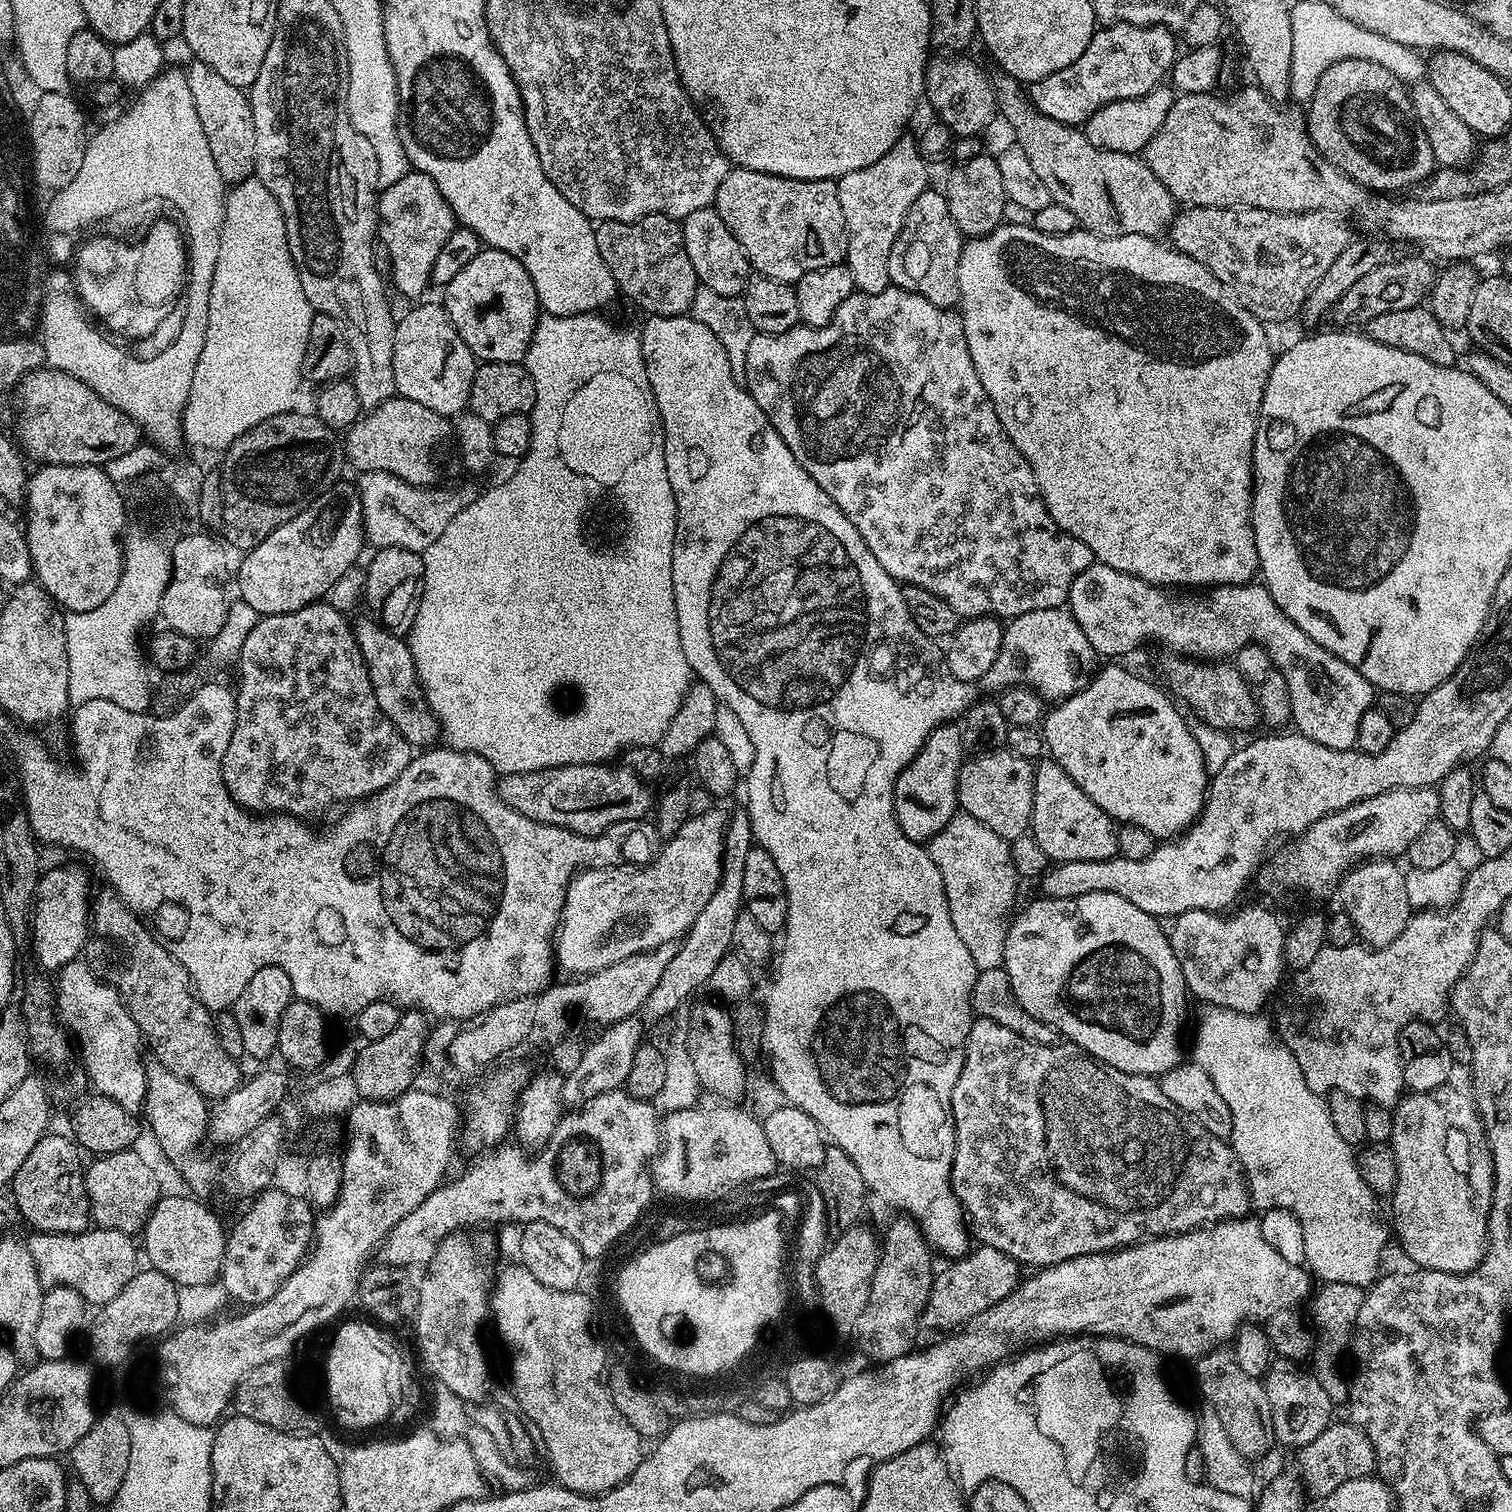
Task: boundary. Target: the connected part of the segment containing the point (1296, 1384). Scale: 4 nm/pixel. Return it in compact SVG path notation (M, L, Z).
M1273 1359L1268 1375L1262 1380L1266 1398L1270 1402L1272 1415L1272 1434L1277 1445L1285 1444L1288 1448L1305 1448L1322 1430L1333 1423L1334 1405L1331 1398L1322 1390L1318 1378L1307 1367L1295 1360Z

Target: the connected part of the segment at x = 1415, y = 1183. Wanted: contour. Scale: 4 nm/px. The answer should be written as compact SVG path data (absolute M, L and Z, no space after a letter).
M1452 1087L1408 1092L1392 1108L1394 1130L1390 1147L1396 1159L1396 1188L1390 1197L1390 1224L1395 1239L1396 1236L1400 1239L1401 1250L1416 1263L1413 1265L1417 1269L1464 1276L1484 1261L1484 1251L1488 1249L1488 1215L1496 1172L1492 1168L1492 1151L1488 1149L1484 1121L1472 1096L1463 1096Z

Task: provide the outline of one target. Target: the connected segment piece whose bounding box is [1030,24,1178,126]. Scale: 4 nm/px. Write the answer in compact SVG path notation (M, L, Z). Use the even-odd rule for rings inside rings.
M1109 24L1097 27L1078 62L1031 85L1032 105L1063 124L1083 126L1102 106L1144 96L1169 75L1178 49L1173 29L1163 24Z

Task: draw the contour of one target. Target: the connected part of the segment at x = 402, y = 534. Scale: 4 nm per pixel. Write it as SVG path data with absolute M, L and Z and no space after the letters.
M365 472L359 479L364 534L367 543L376 550L405 548L411 552L424 553L434 542L438 542L442 530L450 526L450 518L454 518L454 514L458 514L464 505L478 495L478 488L472 484L462 485L459 496L456 492L447 492L444 486L419 488L389 472Z

